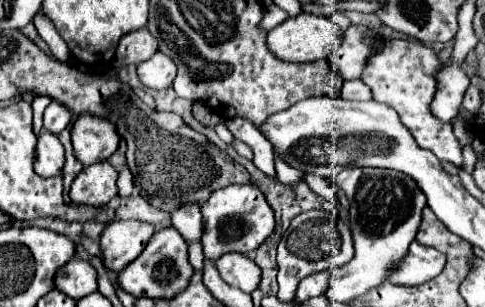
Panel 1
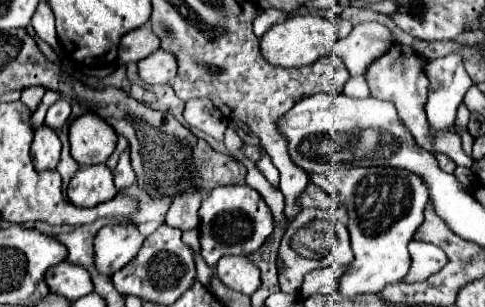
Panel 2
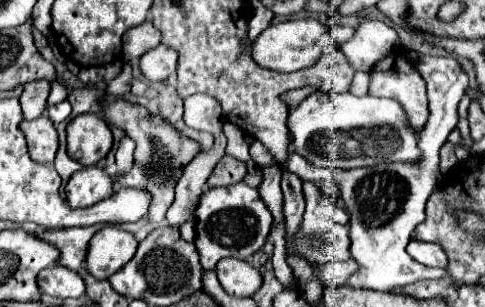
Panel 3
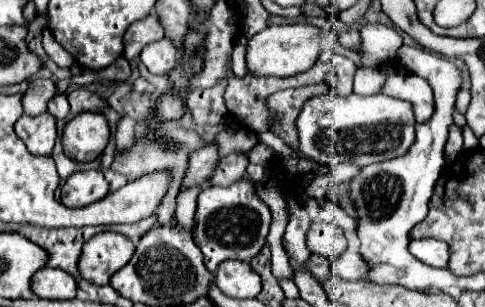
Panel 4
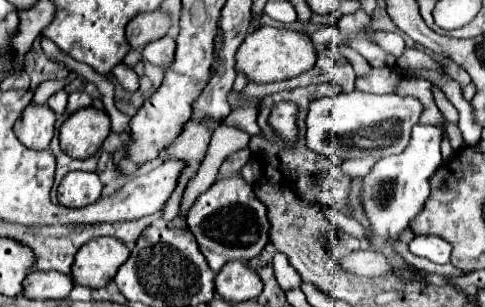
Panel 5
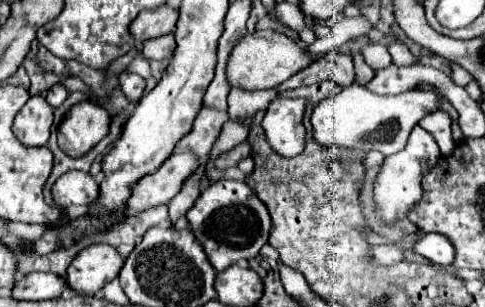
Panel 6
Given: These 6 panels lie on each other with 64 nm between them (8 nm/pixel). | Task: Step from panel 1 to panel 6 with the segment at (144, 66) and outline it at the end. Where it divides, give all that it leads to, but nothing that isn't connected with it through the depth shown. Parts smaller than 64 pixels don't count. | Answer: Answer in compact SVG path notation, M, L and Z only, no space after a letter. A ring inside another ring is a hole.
M164 34L160 38L152 38L144 42L144 56L148 60L164 60L164 58L172 58L172 52L176 48L176 40L174 34Z

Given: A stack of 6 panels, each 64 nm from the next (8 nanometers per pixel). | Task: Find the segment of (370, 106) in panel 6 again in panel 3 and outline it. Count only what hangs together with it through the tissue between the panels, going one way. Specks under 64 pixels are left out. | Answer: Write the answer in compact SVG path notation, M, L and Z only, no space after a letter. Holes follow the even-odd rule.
M314 92L308 96L296 110L290 110L288 130L294 136L294 146L300 156L304 156L310 164L322 168L358 168L380 162L414 162L420 158L420 150L416 146L416 132L410 128L408 118L404 116L404 108L396 104L396 100L376 98L376 96L352 96L352 94L328 94Z

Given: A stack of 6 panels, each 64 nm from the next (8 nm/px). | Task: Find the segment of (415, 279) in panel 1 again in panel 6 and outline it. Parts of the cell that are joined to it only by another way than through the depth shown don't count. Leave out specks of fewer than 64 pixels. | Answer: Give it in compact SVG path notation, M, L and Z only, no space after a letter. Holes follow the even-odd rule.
M426 234L422 240L418 240L414 250L434 264L452 264L456 256L452 242L444 234Z

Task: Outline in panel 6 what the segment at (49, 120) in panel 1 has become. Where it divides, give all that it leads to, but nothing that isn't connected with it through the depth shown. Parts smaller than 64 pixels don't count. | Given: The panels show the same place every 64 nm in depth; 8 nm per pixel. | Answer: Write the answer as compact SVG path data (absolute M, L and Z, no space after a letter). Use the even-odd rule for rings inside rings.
M54 84L54 86L50 86L50 90L46 92L46 100L48 100L48 104L52 106L52 108L58 108L64 100L66 100L66 96L68 96L68 90L66 90L66 86L64 84Z

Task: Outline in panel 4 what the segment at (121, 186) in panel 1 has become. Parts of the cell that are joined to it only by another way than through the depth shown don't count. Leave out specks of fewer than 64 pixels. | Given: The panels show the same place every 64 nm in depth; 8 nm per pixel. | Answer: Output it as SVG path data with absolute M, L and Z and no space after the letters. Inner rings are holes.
M120 116L118 124L116 124L116 134L114 134L114 140L118 144L118 150L122 148L130 148L132 146L132 138L134 138L134 118L130 116Z

